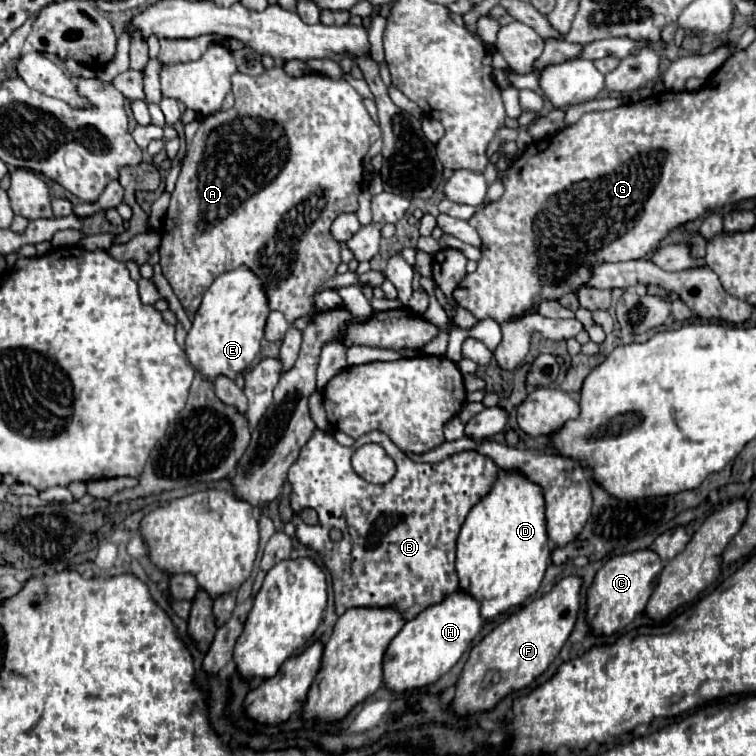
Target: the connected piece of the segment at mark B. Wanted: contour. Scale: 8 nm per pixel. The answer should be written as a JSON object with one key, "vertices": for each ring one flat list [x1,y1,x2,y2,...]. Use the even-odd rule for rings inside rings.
{"vertices":[[315,430,303,446,299,460,289,470,289,482,293,486,291,508,295,512,293,524,297,526,299,542,317,550,333,576,337,614,353,606,395,606,405,620,411,620,455,592,459,588,459,576,455,572,457,534,471,506,491,488,497,472,495,462,477,450,457,452,437,464,427,464,413,462,379,430,357,438,355,446,349,448,341,446,331,434],[367,442,391,448,397,474,389,484,367,484,351,468,349,458,353,450],[383,502,397,506,385,508],[305,508,317,510,317,526,307,526,301,520,299,512],[333,528,341,530,341,540,329,538]]}

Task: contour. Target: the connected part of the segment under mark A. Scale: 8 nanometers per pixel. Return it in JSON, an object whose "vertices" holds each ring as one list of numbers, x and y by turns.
{"vertices":[[273,66,271,70,265,70,261,76,247,76,247,74,235,72,231,82,233,82,235,106,225,112,213,114,199,126,187,150,187,156,183,160,183,168,181,168,177,186,173,190,171,206,167,210,167,218,165,218,163,232,161,232,161,246,159,246,161,262,159,264,175,296,179,298,183,308,189,312,195,312,199,308,203,294,207,292,207,288,213,284,213,280,219,274,235,270,237,266,245,264,263,278,271,310,283,312,287,322,293,324,297,318,307,316,313,310,317,288,337,274,337,266,341,258,339,258,339,242,331,236,331,224,339,214,357,210,357,196,361,192,361,180,363,180,363,158,369,146,381,136,381,128,369,118,359,92,345,80,331,80,329,76,321,76,321,74,307,74,301,78,293,78,283,70,283,66]]}

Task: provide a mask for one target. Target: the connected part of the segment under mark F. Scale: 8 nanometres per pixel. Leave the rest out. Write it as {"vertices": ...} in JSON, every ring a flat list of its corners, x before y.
{"vertices":[[567,576,559,580,551,592,521,606,497,624,477,646,473,646,457,682,453,710,461,716,491,710,503,696,513,690,527,688,539,674,543,674,573,632,581,606,581,586,581,576]]}

